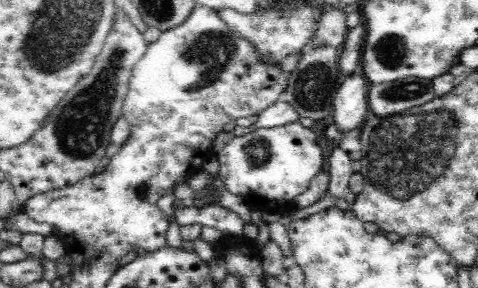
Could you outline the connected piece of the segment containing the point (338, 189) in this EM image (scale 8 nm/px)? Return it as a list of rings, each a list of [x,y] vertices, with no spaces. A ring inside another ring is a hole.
[[[334,145],[330,150],[330,155],[327,157],[329,167],[329,185],[326,196],[332,198],[342,198],[344,190],[349,188],[350,177],[355,173],[352,170],[352,158],[339,145]]]

